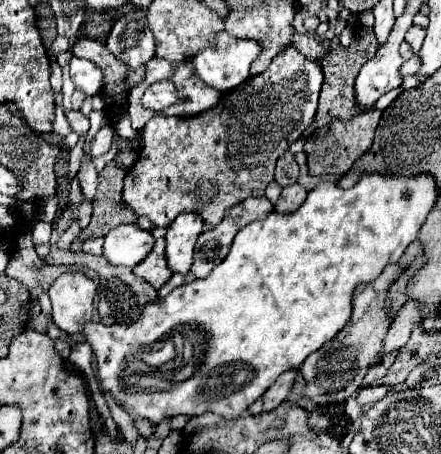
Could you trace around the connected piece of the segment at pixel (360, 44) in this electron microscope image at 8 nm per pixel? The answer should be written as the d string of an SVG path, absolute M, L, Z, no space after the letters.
M357 25L357 31L353 35L353 43L349 47L335 47L331 49L325 57L321 57L321 67L323 67L323 89L319 95L319 107L317 107L317 115L313 119L313 123L309 125L309 129L303 133L303 139L307 137L307 133L327 125L331 119L351 119L353 115L357 115L361 111L361 107L357 107L357 99L353 99L353 83L357 79L357 71L369 61L373 59L373 55L377 53L379 43L377 37L373 35L373 29Z

